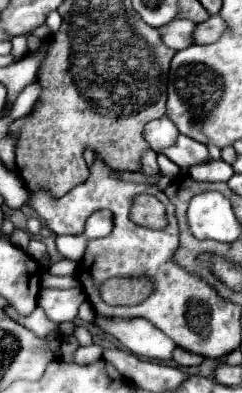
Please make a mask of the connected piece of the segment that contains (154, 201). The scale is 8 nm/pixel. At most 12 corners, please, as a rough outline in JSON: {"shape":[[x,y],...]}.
{"shape":[[137,195],[131,217],[145,227],[165,227],[165,209],[153,195]]}

